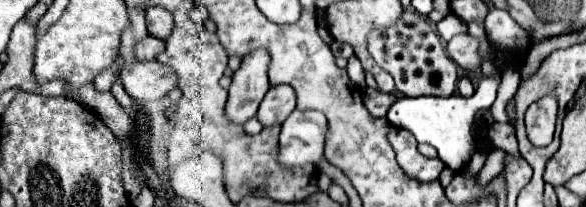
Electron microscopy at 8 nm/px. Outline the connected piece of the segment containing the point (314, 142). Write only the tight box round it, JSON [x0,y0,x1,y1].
[279,110,327,168]

